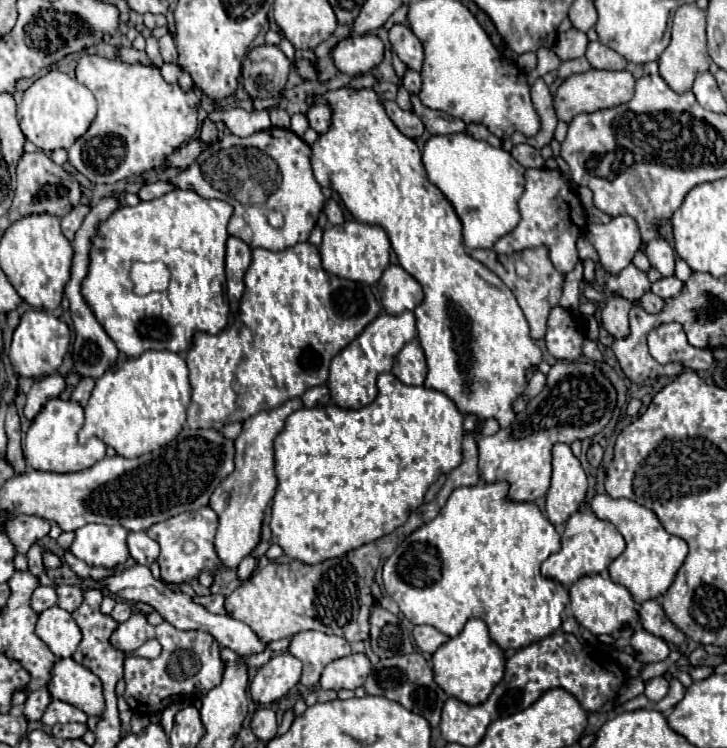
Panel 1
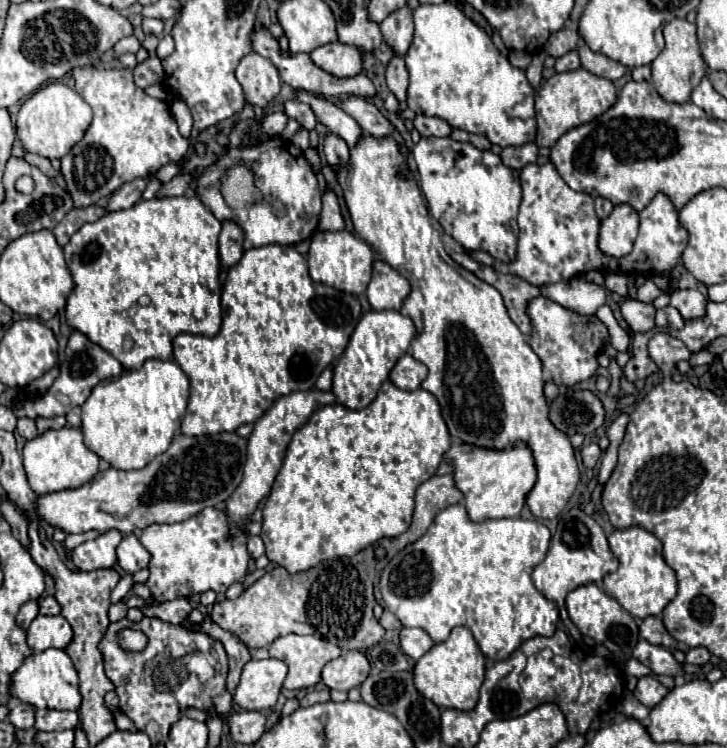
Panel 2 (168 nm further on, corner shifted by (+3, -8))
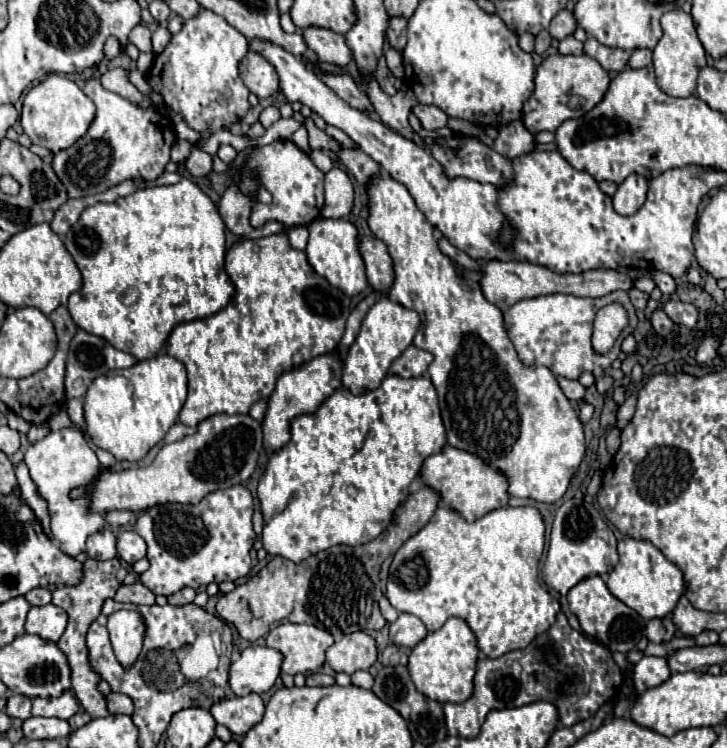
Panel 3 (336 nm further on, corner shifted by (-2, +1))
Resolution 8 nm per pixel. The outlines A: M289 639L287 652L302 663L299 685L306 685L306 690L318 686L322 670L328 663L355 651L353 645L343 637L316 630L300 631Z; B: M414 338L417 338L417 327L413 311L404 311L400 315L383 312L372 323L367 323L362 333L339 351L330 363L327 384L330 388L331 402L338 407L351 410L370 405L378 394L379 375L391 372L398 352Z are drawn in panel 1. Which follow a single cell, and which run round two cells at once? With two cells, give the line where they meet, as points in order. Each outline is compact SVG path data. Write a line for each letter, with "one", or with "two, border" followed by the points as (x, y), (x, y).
A: one
B: one

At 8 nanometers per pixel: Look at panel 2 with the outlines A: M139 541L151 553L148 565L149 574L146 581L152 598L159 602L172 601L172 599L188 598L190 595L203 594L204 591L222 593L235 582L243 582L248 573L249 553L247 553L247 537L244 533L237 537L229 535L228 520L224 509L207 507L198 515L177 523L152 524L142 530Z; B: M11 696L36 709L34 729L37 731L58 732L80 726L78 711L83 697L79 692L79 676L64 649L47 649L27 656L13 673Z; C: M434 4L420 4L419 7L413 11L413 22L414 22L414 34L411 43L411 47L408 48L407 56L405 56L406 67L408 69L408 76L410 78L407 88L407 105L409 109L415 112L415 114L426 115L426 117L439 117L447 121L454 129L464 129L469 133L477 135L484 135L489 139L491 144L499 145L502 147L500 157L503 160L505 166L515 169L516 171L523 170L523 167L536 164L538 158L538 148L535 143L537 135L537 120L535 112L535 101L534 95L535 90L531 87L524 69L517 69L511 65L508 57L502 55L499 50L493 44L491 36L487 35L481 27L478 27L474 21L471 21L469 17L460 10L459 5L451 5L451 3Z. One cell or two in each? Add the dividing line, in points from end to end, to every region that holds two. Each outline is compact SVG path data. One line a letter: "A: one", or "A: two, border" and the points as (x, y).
A: one
B: two, border (36, 710), (39, 708), (56, 708), (58, 710), (75, 710), (77, 712)
C: two, border (534, 142), (529, 141), (503, 148)

